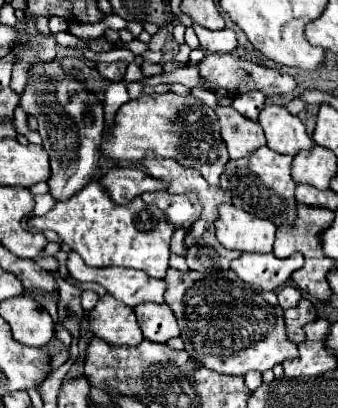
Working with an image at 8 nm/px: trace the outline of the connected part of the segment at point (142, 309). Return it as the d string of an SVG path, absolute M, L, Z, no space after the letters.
M139 303L133 307L139 327L143 331L143 337L155 343L165 343L171 337L179 335L179 327L175 321L175 315L167 307L167 303Z

